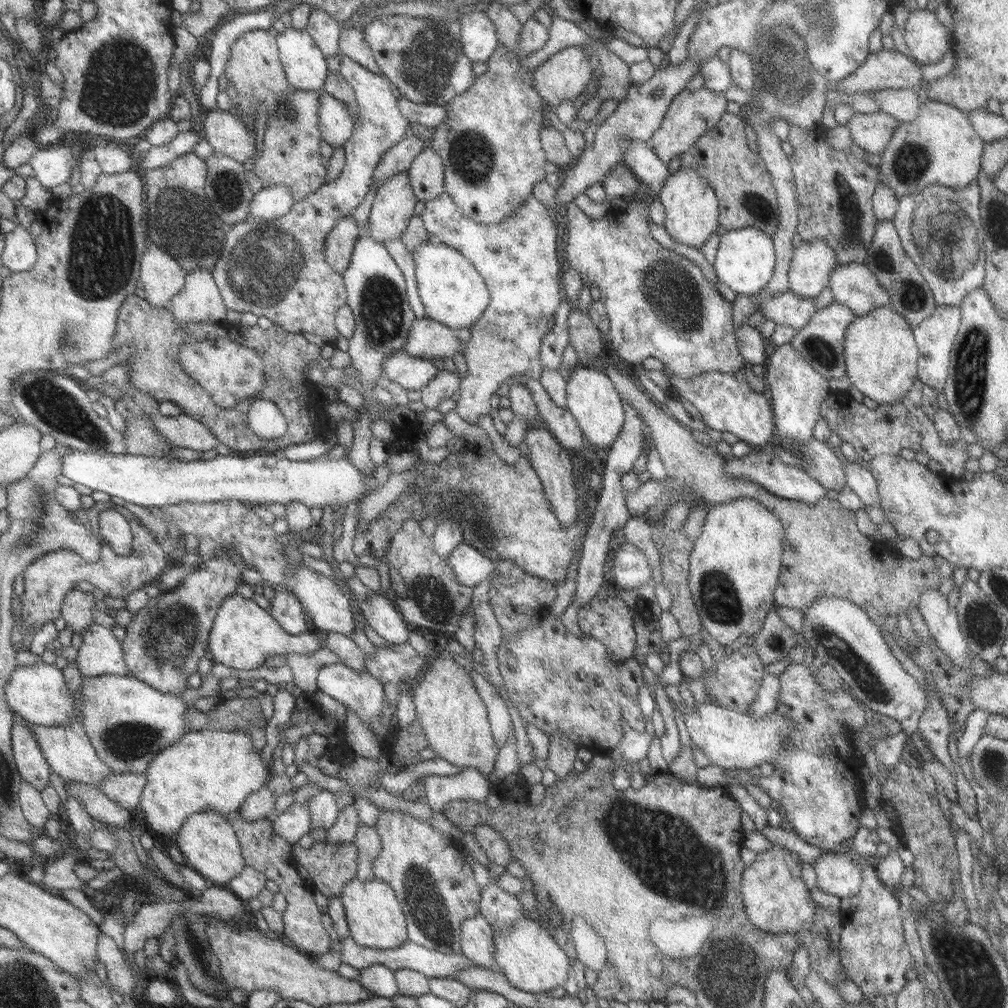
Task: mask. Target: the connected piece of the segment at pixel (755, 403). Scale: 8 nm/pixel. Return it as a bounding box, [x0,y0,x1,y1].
[668,372,773,445]

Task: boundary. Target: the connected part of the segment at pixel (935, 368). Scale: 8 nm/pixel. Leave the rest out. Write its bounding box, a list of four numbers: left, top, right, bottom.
[911,305,959,392]

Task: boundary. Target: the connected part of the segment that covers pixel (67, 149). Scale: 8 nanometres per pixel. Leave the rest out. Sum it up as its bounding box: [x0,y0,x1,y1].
[29,145,82,188]

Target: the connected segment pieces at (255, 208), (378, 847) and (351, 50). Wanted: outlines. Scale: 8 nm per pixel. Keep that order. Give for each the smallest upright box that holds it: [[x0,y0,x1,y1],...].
[[249,186,296,220],[354,824,382,881],[340,28,383,76]]

